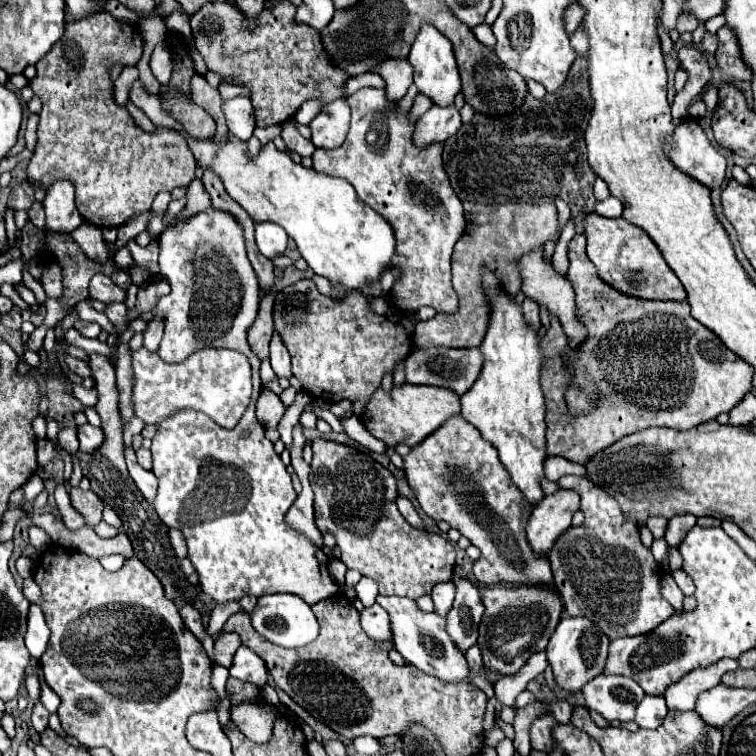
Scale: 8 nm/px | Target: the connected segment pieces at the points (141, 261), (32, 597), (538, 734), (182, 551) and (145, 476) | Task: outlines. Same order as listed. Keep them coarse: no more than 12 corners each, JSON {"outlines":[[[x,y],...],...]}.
{"outlines":[[[135,240],[127,246],[136,266],[150,275],[159,273],[156,241],[141,247]],[[32,578],[24,580],[24,596],[30,602],[40,600],[40,588]],[[552,716],[532,724],[530,742],[534,750],[552,750]],[[170,528],[168,535],[176,557],[186,558],[188,551],[182,532]],[[126,448],[132,480],[152,504],[158,488],[156,476],[138,466],[134,450]]]}

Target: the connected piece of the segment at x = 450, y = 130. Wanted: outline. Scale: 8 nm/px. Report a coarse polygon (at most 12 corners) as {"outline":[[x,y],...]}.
{"outline":[[432,106],[416,124],[418,148],[444,144],[460,130],[456,106]]}

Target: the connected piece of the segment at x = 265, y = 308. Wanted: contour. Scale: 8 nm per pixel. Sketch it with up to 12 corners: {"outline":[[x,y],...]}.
{"outline":[[272,292],[260,296],[248,344],[260,360],[268,358],[274,332]]}

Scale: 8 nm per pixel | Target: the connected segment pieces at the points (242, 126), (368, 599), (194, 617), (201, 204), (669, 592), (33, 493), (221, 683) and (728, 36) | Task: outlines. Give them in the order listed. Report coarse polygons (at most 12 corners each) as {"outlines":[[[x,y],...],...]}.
{"outlines":[[[250,98],[224,102],[230,134],[248,140],[256,128]],[[362,578],[356,586],[356,598],[372,606],[378,596],[378,584]],[[192,604],[180,608],[186,628],[212,656],[214,640],[202,626],[200,612]],[[200,180],[188,186],[188,206],[172,222],[184,222],[210,206],[210,196]],[[670,574],[662,578],[662,596],[682,612],[684,594]],[[34,474],[22,487],[20,509],[32,512],[33,501],[44,489],[41,478]],[[216,664],[212,686],[224,698],[228,670]],[[718,30],[718,66],[736,80],[752,80],[736,34]]]}

